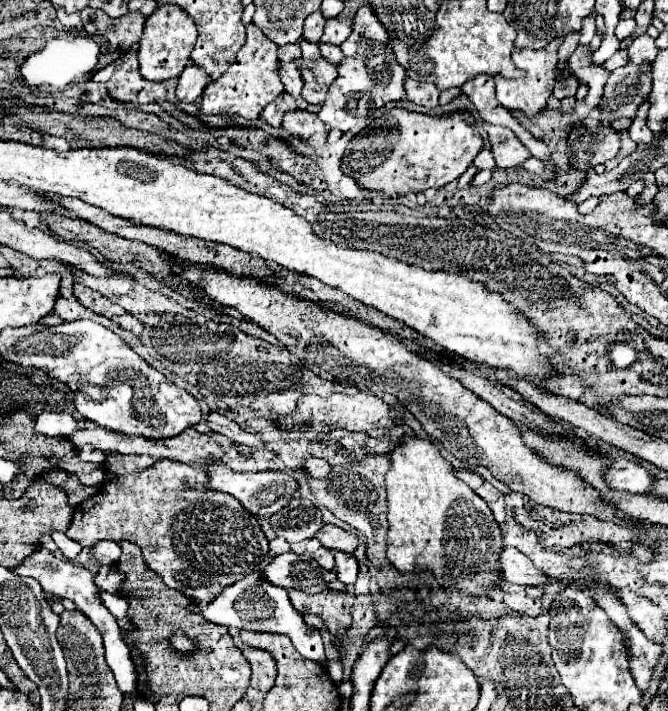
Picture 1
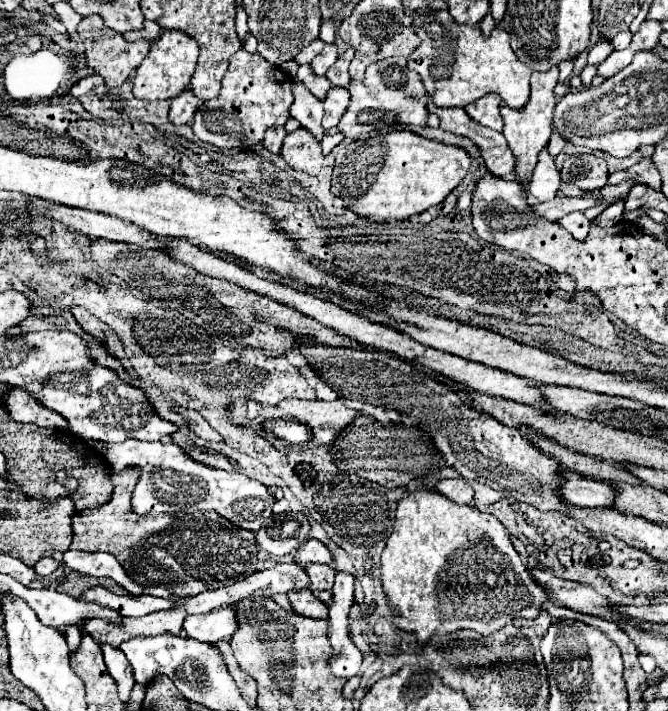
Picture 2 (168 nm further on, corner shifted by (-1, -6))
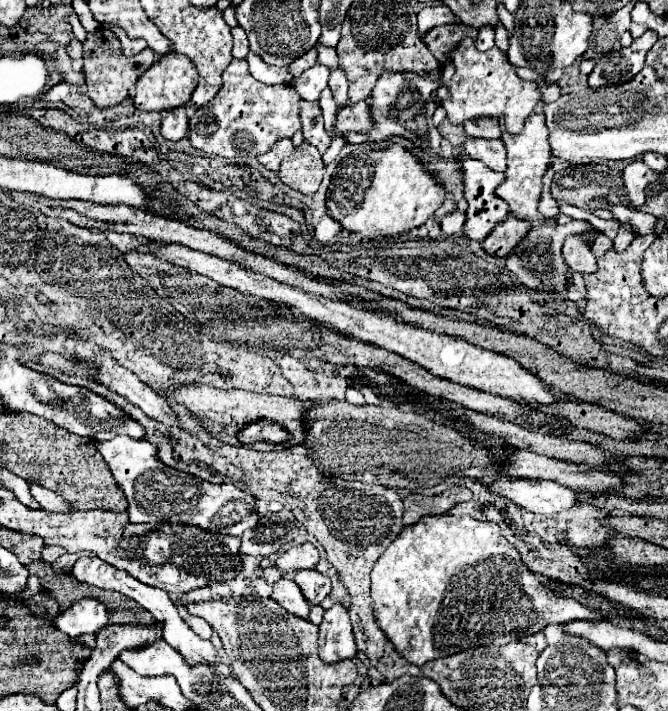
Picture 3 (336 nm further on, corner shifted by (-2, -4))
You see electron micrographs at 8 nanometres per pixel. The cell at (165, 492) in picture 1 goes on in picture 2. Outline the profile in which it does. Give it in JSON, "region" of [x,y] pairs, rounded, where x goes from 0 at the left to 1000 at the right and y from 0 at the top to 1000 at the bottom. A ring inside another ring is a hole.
{"region":[[[196,658],[169,664],[166,675],[172,678],[172,689],[157,712],[109,723],[106,774],[169,779],[202,819],[214,824],[247,824],[262,841],[343,824],[385,802],[385,768],[376,745],[358,745],[337,729],[316,720],[211,729],[196,720],[196,692],[208,675],[208,661]]]}

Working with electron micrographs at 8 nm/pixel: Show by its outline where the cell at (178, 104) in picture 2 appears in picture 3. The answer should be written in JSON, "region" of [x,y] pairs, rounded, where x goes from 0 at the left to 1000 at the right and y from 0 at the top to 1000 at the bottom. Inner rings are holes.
{"region":[[[278,149],[260,152],[254,158],[254,166],[243,169],[243,191],[251,197],[269,197],[281,186],[281,163],[278,163]]]}

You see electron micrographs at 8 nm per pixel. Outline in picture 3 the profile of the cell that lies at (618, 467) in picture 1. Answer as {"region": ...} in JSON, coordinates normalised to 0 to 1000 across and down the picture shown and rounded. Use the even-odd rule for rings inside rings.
{"region":[[[743,675],[731,686],[802,723],[832,723],[868,706],[868,698],[856,686],[823,675]]]}

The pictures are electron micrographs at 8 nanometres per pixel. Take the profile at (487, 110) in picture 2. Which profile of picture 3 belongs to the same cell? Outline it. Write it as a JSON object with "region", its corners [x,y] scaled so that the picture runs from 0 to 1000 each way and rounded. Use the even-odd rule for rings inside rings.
{"region":[[[701,169],[695,174],[695,183],[701,191],[719,191],[719,194],[749,194],[749,177],[746,169]]]}

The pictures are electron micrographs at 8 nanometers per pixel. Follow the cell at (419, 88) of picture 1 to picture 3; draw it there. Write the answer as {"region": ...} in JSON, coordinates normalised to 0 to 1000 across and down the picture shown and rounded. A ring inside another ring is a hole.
{"region":[[[698,191],[692,200],[692,208],[701,219],[725,228],[731,236],[743,242],[754,242],[757,236],[757,214],[749,194],[743,197],[719,197],[710,191]]]}

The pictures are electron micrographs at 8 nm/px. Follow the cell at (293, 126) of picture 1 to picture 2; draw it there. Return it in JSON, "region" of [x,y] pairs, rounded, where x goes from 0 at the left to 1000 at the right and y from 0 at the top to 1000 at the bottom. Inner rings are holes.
{"region":[[[448,180],[436,188],[427,191],[421,219],[436,233],[439,239],[451,239],[463,248],[475,248],[484,231],[484,217],[481,217],[481,203],[460,188],[460,183]]]}

